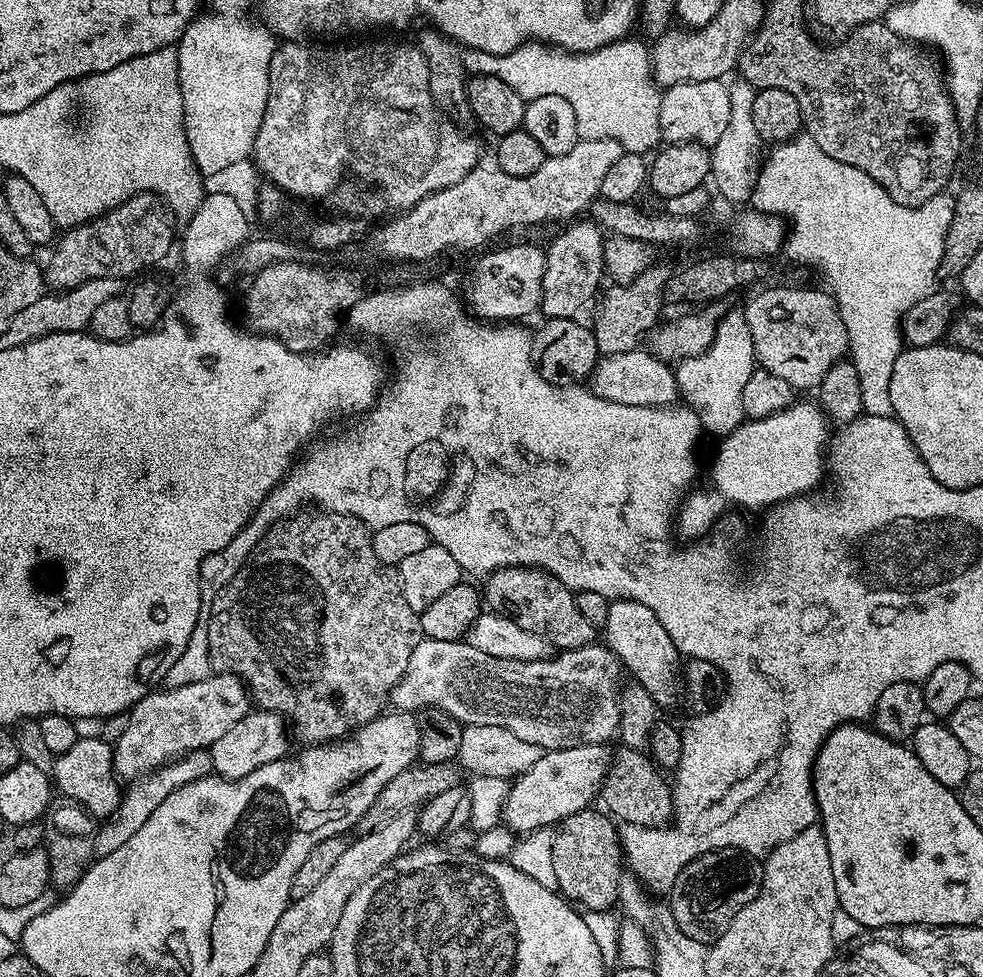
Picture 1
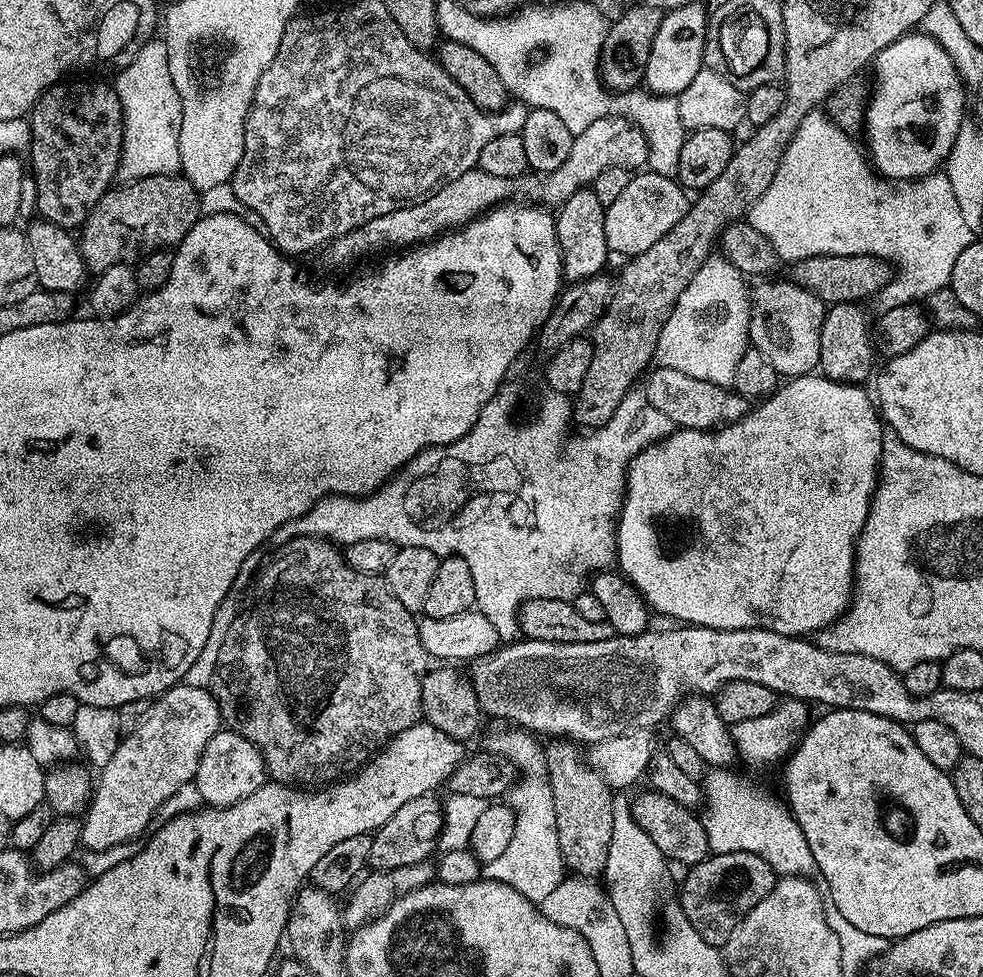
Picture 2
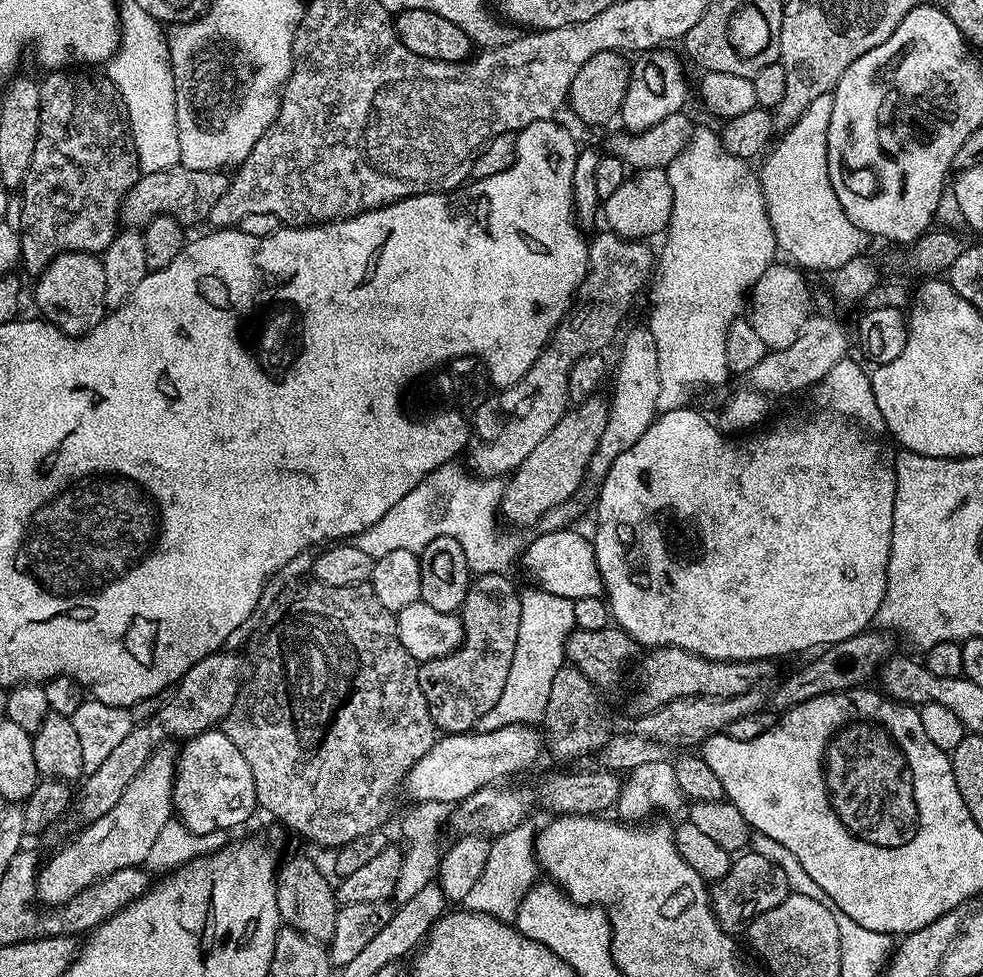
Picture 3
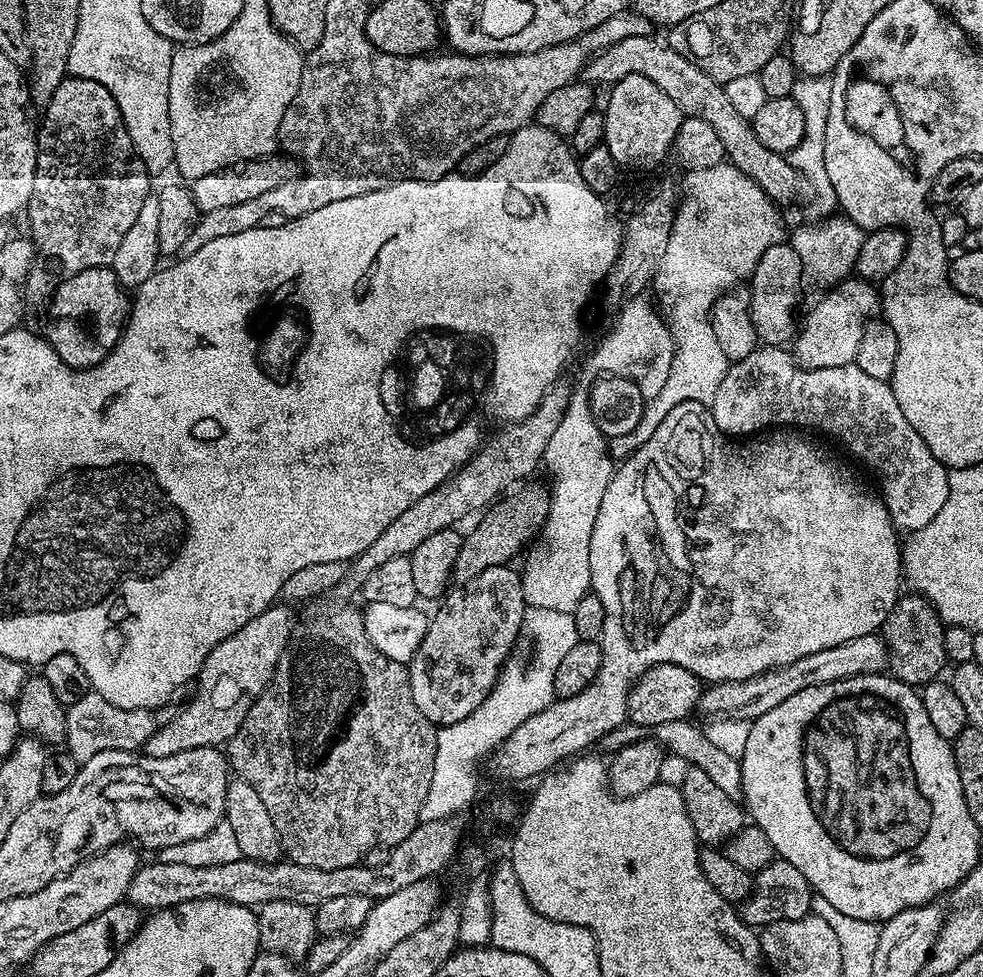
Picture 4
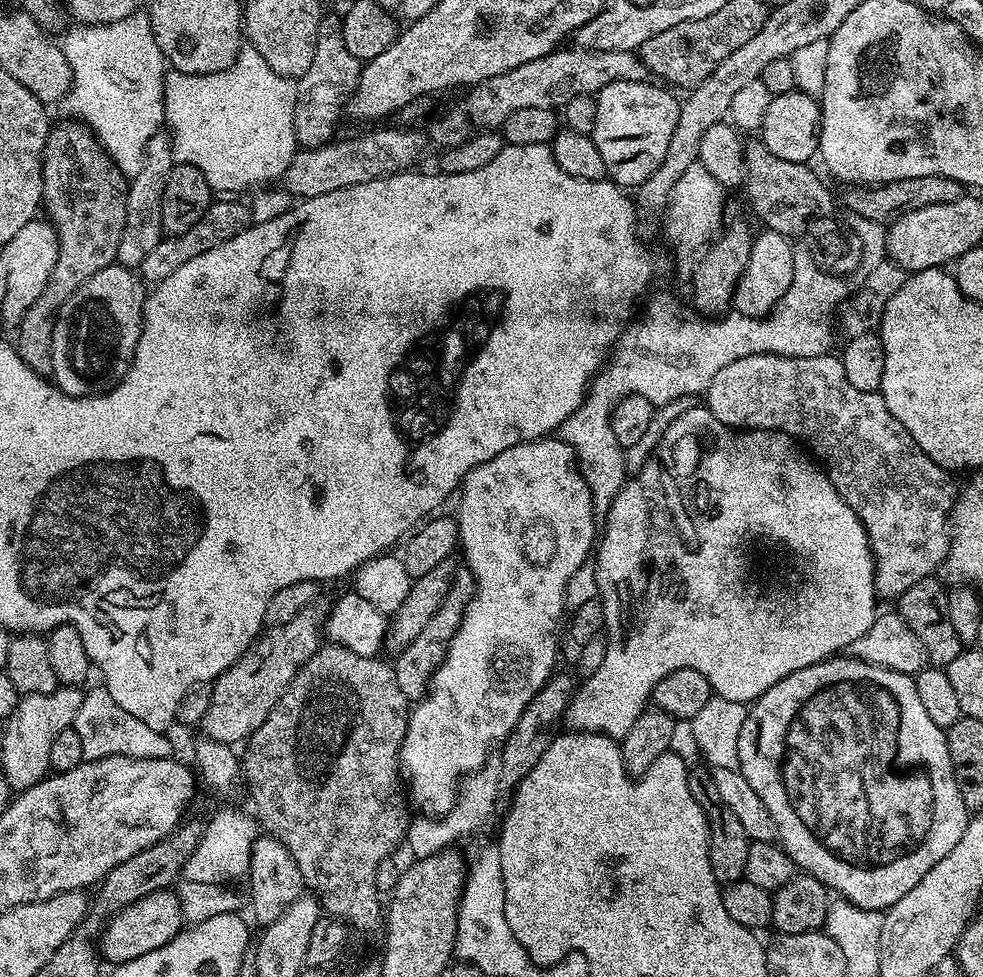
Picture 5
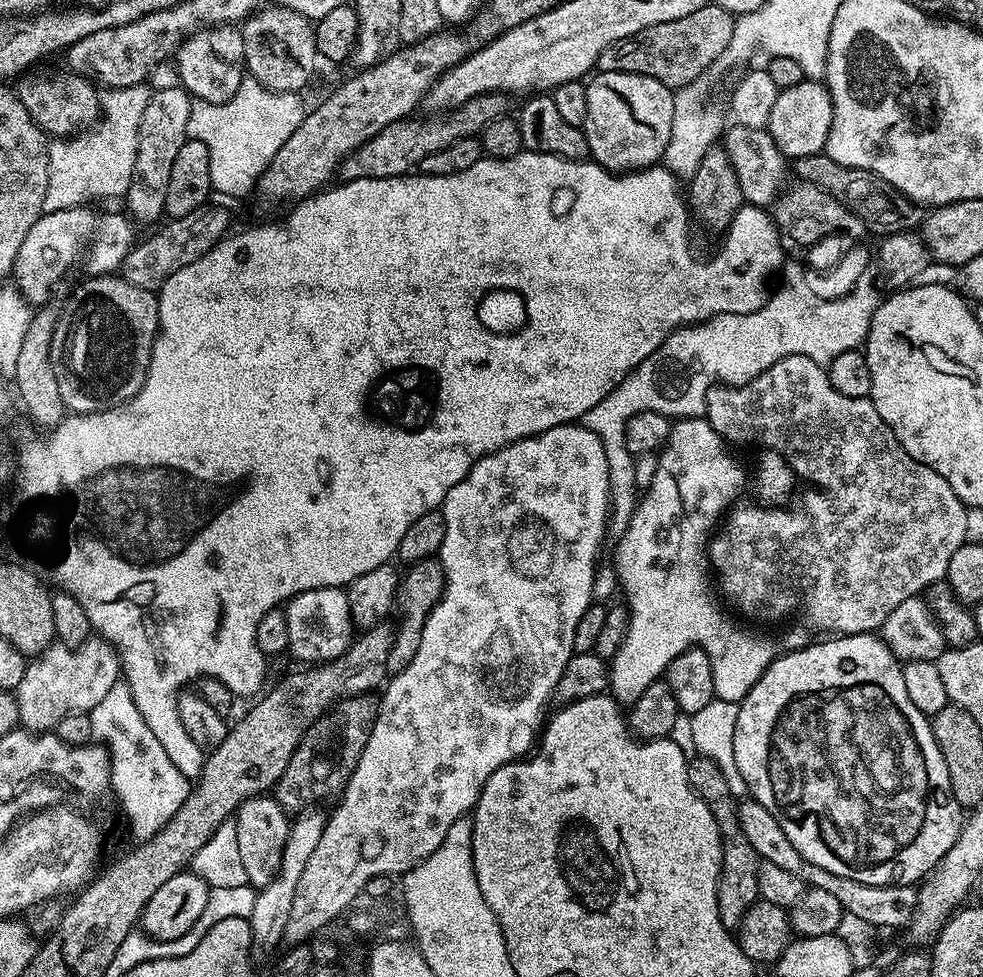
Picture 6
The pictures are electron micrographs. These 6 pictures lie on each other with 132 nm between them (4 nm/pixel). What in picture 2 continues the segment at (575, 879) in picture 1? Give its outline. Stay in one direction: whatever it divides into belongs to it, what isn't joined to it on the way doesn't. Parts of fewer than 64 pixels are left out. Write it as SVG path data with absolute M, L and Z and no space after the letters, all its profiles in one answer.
M556 738L549 744L544 748L544 754L557 814L558 846L565 869L580 878L599 877L606 866L610 834L614 832L613 789L589 766L573 741Z

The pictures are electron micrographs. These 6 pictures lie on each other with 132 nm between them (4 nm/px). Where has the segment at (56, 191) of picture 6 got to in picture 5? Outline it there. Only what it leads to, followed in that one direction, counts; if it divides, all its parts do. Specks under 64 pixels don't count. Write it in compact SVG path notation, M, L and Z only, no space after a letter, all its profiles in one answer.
M141 10L118 22L72 26L62 47L72 75L66 105L73 117L88 125L98 144L108 151L107 159L116 163L125 178L136 176L150 138L165 123L166 57L152 33L149 13Z

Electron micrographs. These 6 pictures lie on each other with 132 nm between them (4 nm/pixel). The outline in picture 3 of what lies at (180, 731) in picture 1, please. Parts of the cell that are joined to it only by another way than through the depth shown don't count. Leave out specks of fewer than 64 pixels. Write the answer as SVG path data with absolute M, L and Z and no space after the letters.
M161 746L152 753L151 758L138 770L136 776L124 787L122 796L102 818L98 818L93 824L85 824L79 830L80 836L76 836L65 848L60 848L48 860L48 865L41 867L36 880L36 894L39 903L44 906L63 906L76 897L79 892L86 890L92 884L99 884L114 870L123 868L135 868L143 865L150 854L150 846L162 834L162 826L173 819L174 809L172 807L172 783L176 780L176 761L178 759L175 751L171 752L168 746Z

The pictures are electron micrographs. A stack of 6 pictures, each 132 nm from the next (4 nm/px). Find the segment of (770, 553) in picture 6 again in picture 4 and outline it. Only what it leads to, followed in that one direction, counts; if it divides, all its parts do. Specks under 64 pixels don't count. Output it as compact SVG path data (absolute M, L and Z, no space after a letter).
M758 346L748 357L729 363L726 378L722 378L722 386L718 386L718 394L714 394L710 407L720 431L733 438L748 438L773 426L792 426L788 424L797 424L800 430L813 428L816 432L833 436L874 475L881 476L878 495L897 533L921 532L930 526L934 514L938 514L938 510L942 510L946 504L949 469L938 462L934 454L930 454L930 446L926 446L926 442L918 438L918 430L906 422L906 414L902 414L902 409L898 407L898 398L894 398L891 383L870 378L870 374L865 374L856 363L829 368L804 368L796 363L795 355L787 347Z

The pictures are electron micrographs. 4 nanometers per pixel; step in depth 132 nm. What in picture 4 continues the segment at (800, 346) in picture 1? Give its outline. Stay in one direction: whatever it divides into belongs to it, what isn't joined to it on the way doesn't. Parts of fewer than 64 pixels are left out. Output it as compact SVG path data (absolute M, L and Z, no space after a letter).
M791 243L775 244L770 250L766 250L766 254L762 254L755 270L750 273L752 321L757 341L768 346L784 346L793 339L798 328L796 303L800 300L800 279L803 276L806 276L806 269Z

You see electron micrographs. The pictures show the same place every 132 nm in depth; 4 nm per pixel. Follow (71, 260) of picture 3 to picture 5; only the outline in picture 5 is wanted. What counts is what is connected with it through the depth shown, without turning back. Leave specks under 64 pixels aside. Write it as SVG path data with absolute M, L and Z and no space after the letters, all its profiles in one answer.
M117 262L86 278L70 294L54 326L51 379L56 387L71 396L98 396L126 375L144 325L143 286L133 269Z

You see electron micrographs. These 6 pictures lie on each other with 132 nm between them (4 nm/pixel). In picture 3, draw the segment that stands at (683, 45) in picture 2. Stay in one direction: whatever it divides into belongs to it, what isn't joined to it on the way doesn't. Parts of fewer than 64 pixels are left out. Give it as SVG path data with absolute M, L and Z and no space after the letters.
M661 46L637 55L631 61L630 86L618 117L619 123L624 123L621 125L631 133L645 132L650 126L658 126L658 122L685 107L683 104L688 100L688 84L684 81L684 68L679 58L668 51L672 50Z

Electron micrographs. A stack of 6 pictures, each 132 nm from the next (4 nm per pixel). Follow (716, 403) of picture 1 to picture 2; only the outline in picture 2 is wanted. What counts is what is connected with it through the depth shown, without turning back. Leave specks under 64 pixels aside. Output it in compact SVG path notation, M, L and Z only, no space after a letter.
M717 259L705 260L698 274L690 278L686 290L678 294L662 334L658 334L655 363L726 388L734 382L738 358L750 347L748 319L752 305L749 285L744 285L746 276L728 259Z

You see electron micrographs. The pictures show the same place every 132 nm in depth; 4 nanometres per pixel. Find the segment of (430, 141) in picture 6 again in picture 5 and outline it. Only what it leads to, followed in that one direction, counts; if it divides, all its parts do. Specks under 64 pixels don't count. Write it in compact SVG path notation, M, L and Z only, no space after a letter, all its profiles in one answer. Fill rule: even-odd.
M561 46L555 52L542 58L534 58L534 62L522 62L522 66L514 66L514 70L506 70L506 74L498 74L494 78L473 84L461 100L456 100L444 116L440 116L428 128L428 136L434 143L444 148L452 148L469 140L478 132L499 129L514 114L514 110L527 110L530 106L559 109L570 98L578 94L591 96L602 91L610 82L619 80L648 80L650 70L645 66L636 52L626 50L602 50L593 52L591 48L579 46ZM376 126L373 132L368 132L365 136L356 136L353 140L340 140L341 138L333 139L327 144L323 144L321 148L300 148L297 151L296 156L290 162L290 166L286 166L286 172L282 177L282 188L287 191L294 198L300 200L309 200L310 198L318 198L318 194L334 194L334 190L346 190L350 186L358 186L362 182L370 182L371 180L377 180L383 176L392 176L395 172L407 172L413 167L412 164L420 155L424 152L424 147L428 144L428 136L424 132L415 132L412 128L380 128L384 126Z

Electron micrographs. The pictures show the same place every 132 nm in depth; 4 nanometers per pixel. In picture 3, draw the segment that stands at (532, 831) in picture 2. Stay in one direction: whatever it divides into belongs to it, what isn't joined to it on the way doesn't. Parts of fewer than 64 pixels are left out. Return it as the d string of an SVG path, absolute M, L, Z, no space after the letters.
M528 822L520 823L490 842L486 867L462 902L467 911L486 913L508 923L515 921L520 903L533 884L537 883L540 874L536 860L536 830L530 825Z

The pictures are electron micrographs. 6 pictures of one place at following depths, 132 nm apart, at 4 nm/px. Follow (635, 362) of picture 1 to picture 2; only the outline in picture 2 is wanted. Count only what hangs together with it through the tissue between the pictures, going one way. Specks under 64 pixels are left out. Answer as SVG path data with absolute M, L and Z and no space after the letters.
M653 367L647 373L643 384L642 391L648 400L648 407L662 410L662 414L666 414L666 418L670 418L670 422L676 428L712 430L717 426L733 424L735 420L742 419L750 410L749 401L739 396L731 387L723 388L706 382L702 378L682 374L682 370Z

